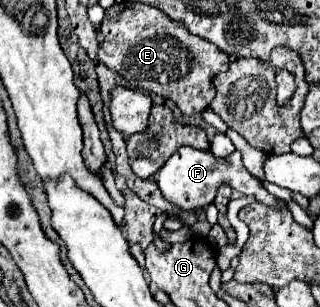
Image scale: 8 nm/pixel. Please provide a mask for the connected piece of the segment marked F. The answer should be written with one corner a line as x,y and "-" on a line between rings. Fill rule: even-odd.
181,146
167,162
165,166
159,170
159,176
157,176
157,184
159,184
159,190
163,194
163,198
171,204
175,204
177,208
181,208
183,212
195,212
195,210
201,210
205,206
209,206
217,194
217,188
221,184
229,184
231,188
235,188
237,192
245,194
245,196
253,196
257,202
269,206
269,208
275,208
275,210
281,210
281,208
287,208
285,202
279,202
275,196
271,196
263,186
261,182
257,182
243,166
241,162
241,154
239,152
233,152
229,158
221,160
217,156
213,156
211,152
203,152
203,150
197,150
197,148
189,148
189,146

